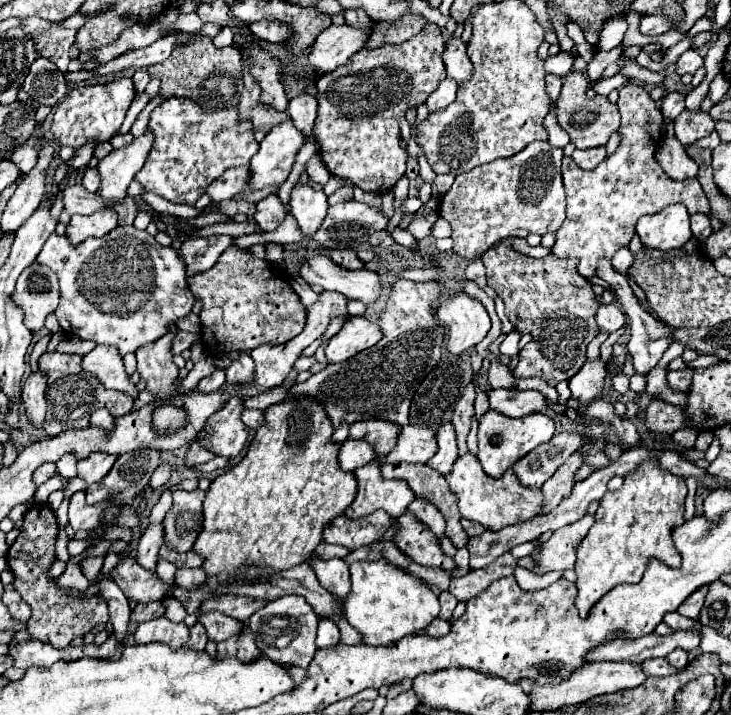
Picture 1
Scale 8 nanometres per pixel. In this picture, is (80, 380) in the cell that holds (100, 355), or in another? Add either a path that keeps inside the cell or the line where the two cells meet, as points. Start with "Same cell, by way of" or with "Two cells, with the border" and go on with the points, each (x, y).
Two cells, with the border (82, 357), (82, 369), (88, 373), (93, 373), (102, 385), (105, 385), (108, 389), (123, 391), (123, 394), (130, 394), (131, 398), (135, 398)

